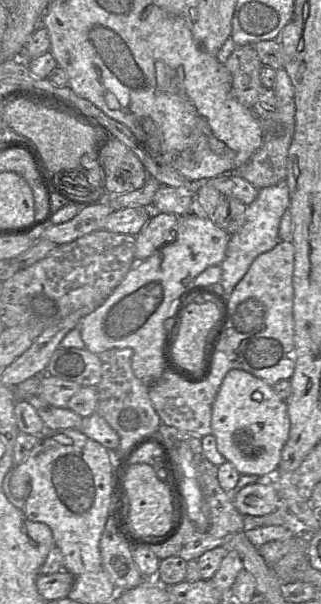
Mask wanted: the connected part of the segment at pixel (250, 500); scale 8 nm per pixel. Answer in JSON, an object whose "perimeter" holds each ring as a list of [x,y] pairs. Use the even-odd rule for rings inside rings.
{"perimeter":[[[273,477],[241,488],[234,496],[233,504],[243,516],[260,517],[274,512],[280,507],[280,499]]]}

